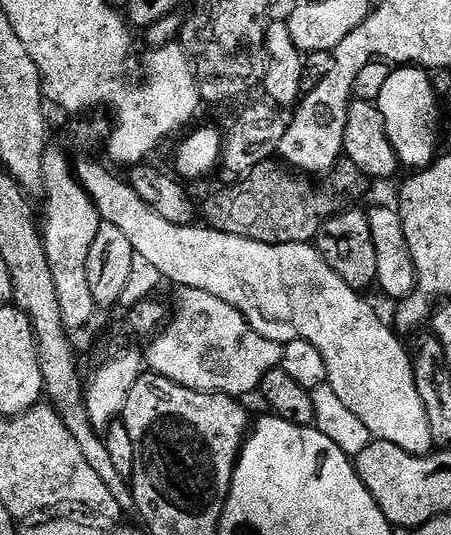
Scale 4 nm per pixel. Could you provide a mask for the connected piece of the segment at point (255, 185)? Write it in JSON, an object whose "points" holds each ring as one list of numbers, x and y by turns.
{"points":[[345,159,339,160,319,180,322,181,319,185,313,185,310,182,313,180,291,171,285,164,274,164,273,160,268,160,256,166,245,177,230,183,227,189,216,190,203,205,201,202,200,217,205,228,228,235,240,235,256,243,305,245,317,238,321,222,355,208,359,204,358,200,366,193,368,178]]}

